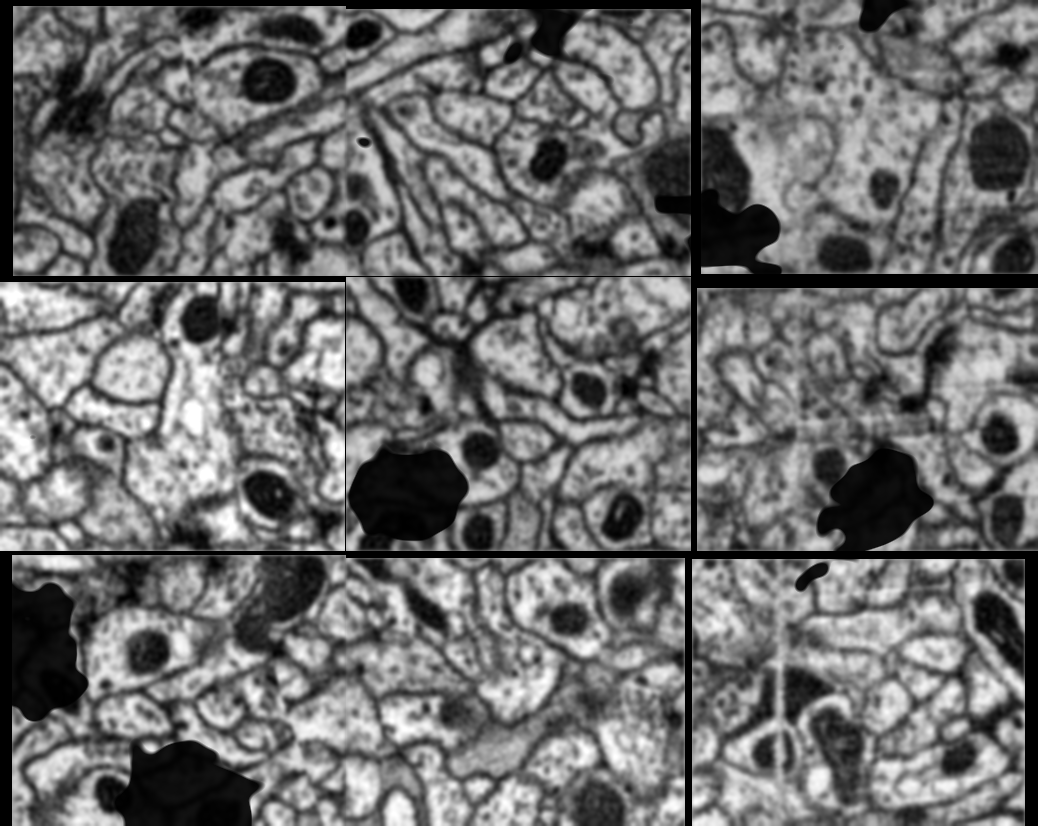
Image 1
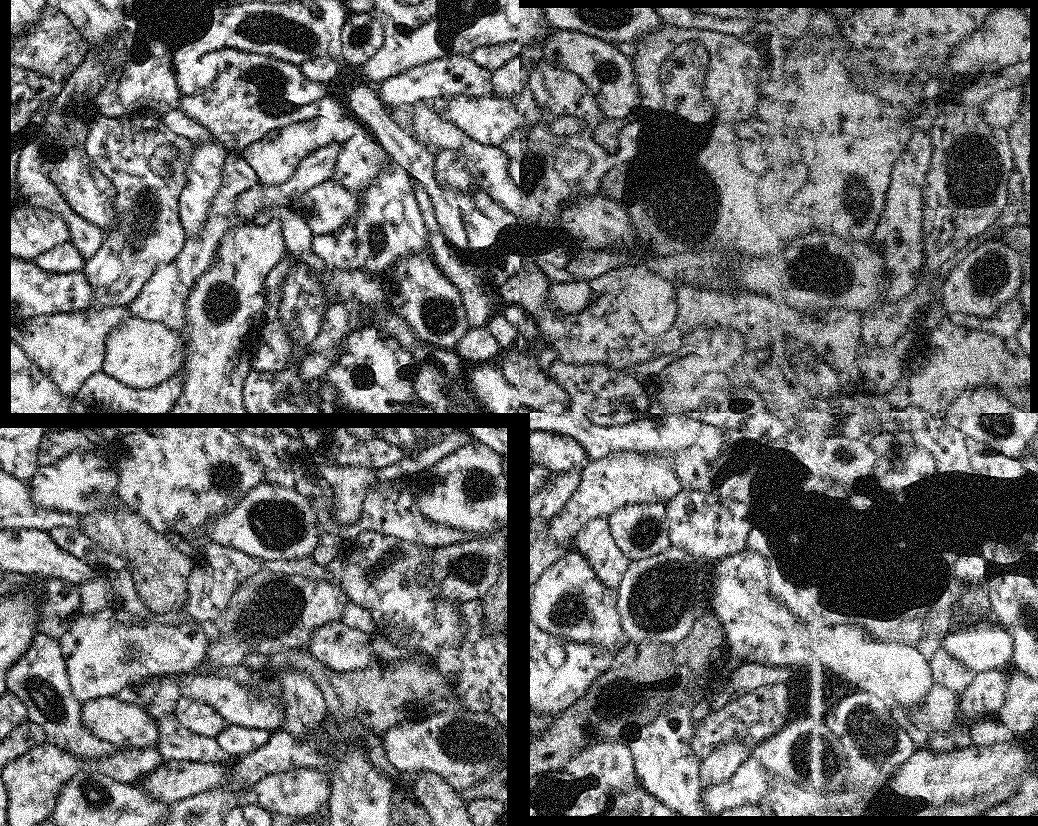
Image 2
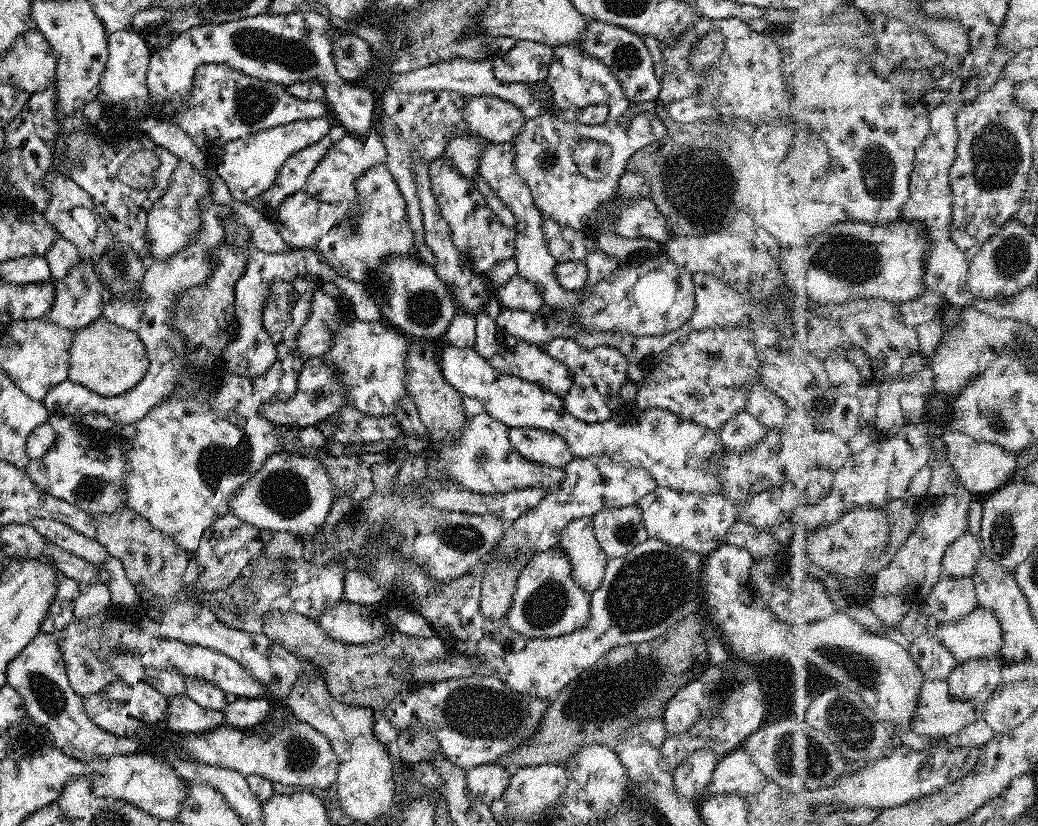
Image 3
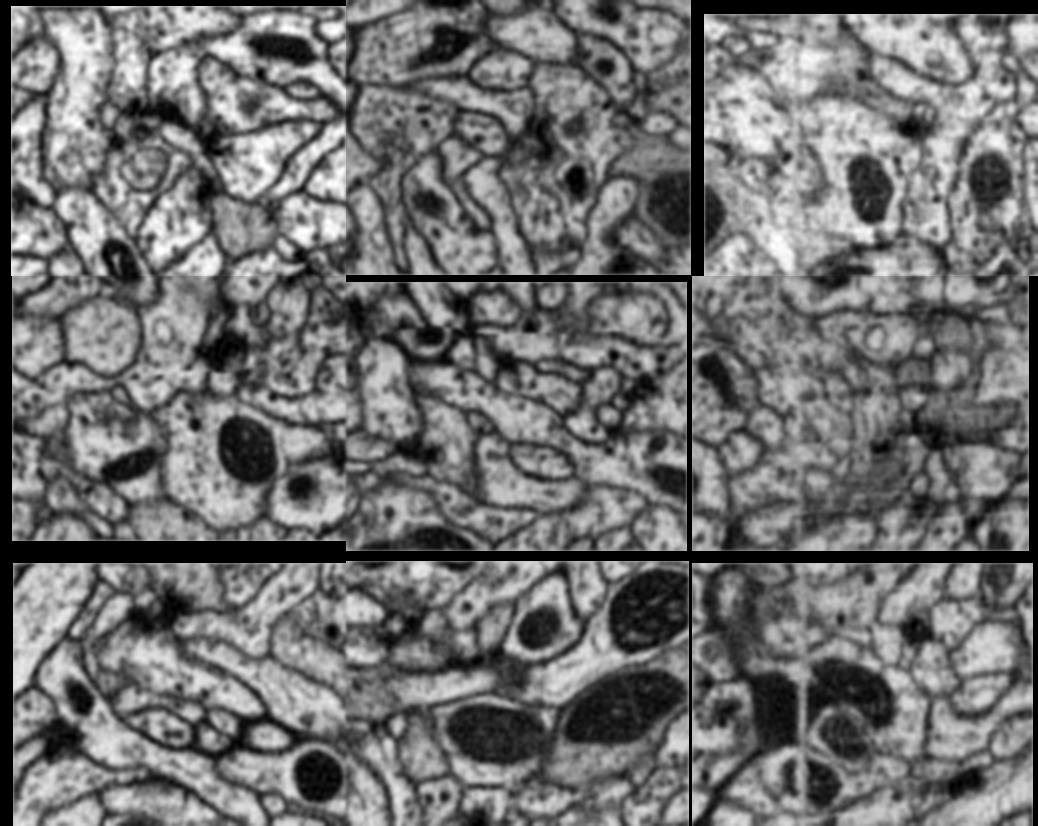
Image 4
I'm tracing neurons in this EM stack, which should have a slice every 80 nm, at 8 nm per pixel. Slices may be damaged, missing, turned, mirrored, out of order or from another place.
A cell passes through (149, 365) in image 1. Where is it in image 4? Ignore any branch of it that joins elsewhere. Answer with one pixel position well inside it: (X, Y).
(100, 334)

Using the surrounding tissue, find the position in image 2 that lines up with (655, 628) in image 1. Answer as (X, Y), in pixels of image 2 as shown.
(687, 629)

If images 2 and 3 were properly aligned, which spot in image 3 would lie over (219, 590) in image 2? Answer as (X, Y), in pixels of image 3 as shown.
(226, 560)

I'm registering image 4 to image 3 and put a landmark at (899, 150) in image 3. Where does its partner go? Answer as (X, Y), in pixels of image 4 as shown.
(894, 175)

